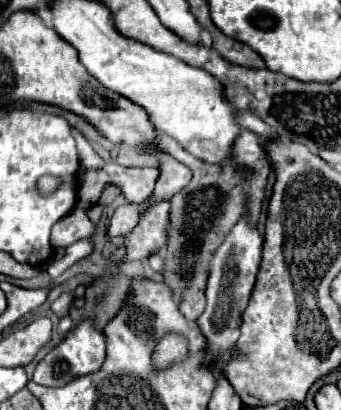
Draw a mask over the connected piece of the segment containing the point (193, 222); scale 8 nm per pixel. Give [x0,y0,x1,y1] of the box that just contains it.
[151,130,271,320]

